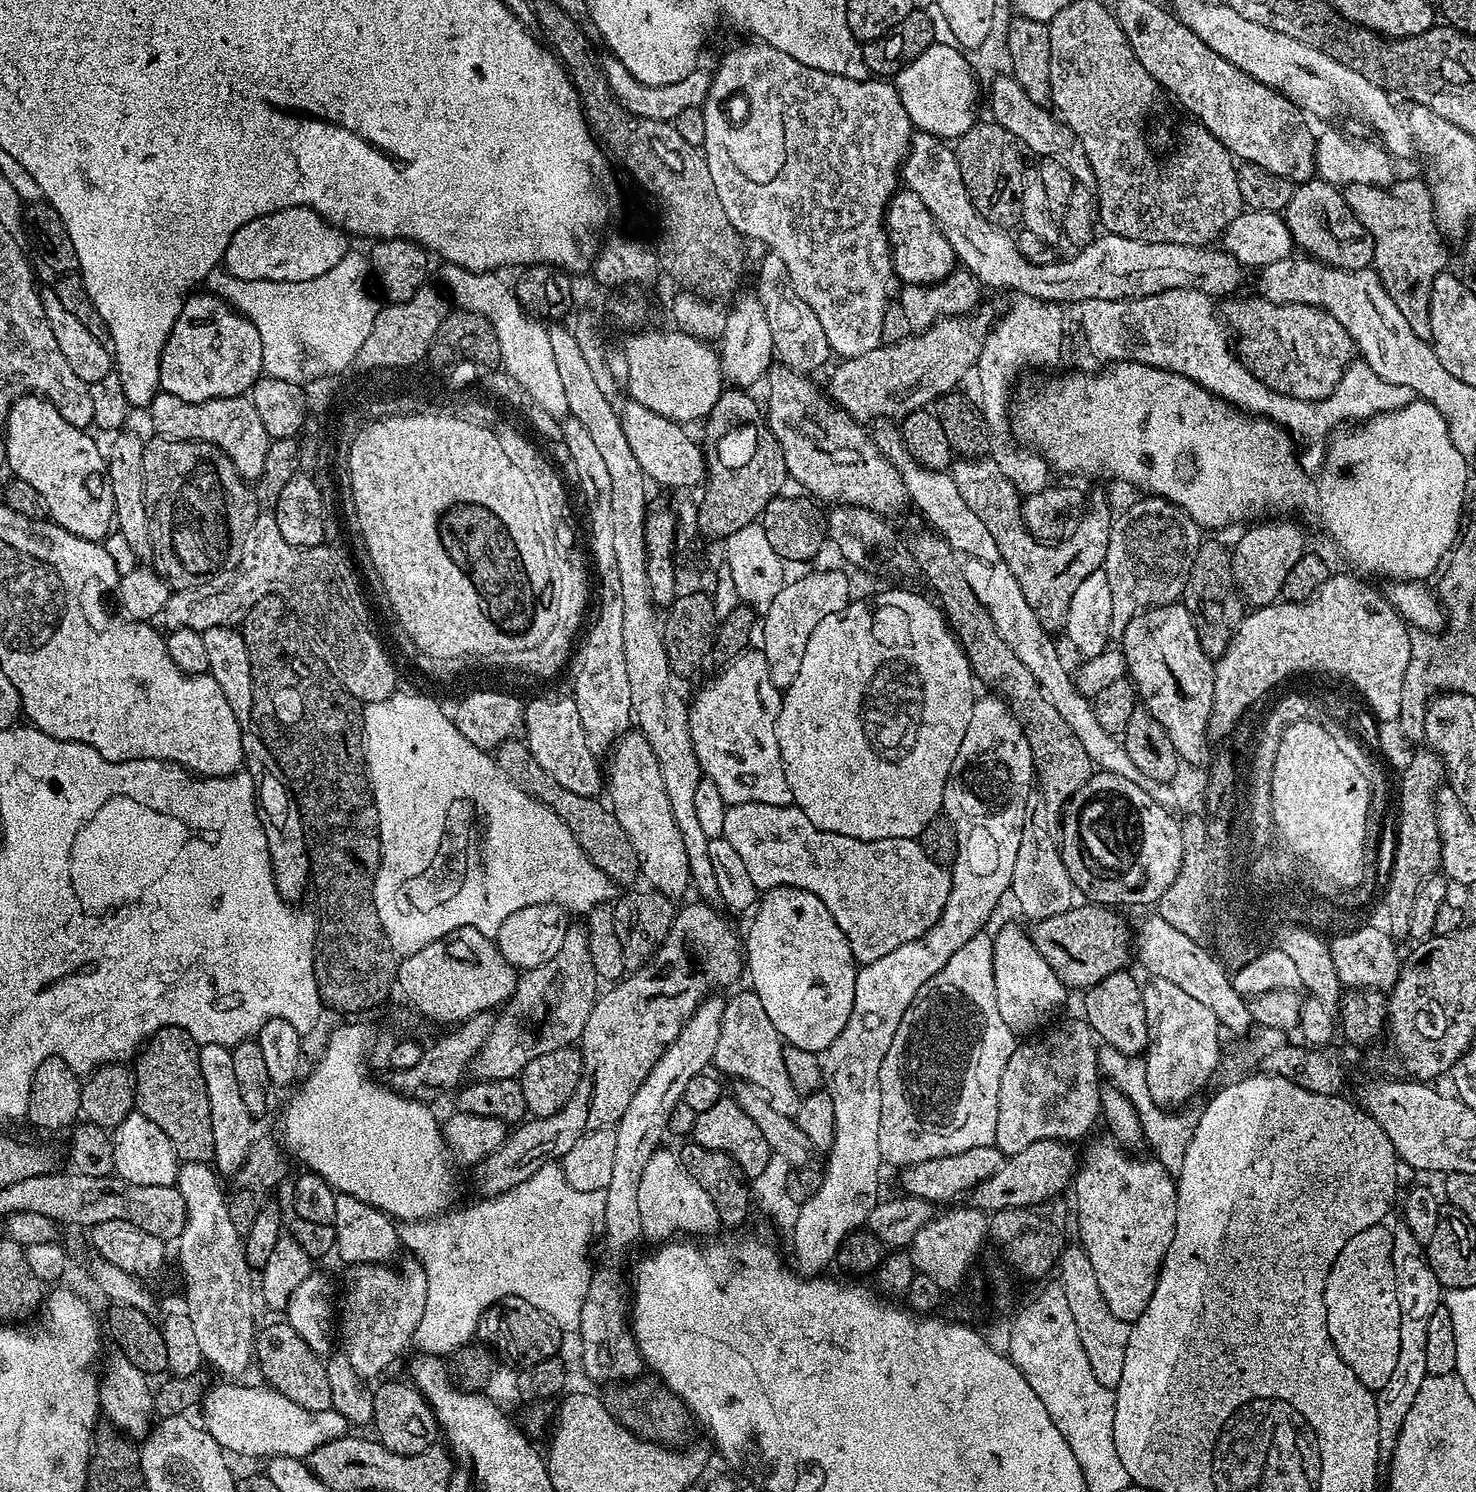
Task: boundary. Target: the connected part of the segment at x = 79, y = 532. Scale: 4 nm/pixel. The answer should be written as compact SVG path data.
M34 395L12 403L3 428L8 435L4 452L8 455L11 475L30 483L42 494L52 523L70 530L75 536L103 541L103 536L114 528L114 494L105 453L87 436L89 433L78 426L70 426L50 401Z

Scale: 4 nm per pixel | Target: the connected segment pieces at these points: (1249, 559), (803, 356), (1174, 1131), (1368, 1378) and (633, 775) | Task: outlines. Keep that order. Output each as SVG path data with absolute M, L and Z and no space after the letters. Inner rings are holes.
M1268 518L1245 528L1248 529L1241 534L1240 541L1236 545L1233 543L1230 548L1236 586L1249 605L1275 604L1286 573L1293 568L1294 562L1298 562L1298 558L1304 556L1304 532L1292 518Z
M771 250L765 251L763 254L765 256L760 260L760 269L756 272L754 291L761 300L762 309L770 324L775 359L786 365L787 368L794 369L795 372L816 374L812 372L818 371L828 359L833 359L834 356L830 342L826 340L826 330L822 330L822 322L818 322L818 314L814 314L814 310L810 310L810 306L806 306L806 302L802 302L802 298L798 298L794 286L788 281L786 262L782 262L782 258L778 258L778 254Z
M1107 1046L1099 1049L1097 1060L1105 1079L1113 1087L1119 1089L1134 1106L1135 1112L1138 1114L1139 1125L1142 1126L1145 1145L1150 1146L1153 1157L1172 1177L1177 1176L1182 1170L1186 1149L1190 1146L1190 1139L1193 1138L1194 1130L1197 1128L1200 1109L1204 1105L1203 1101L1198 1098L1193 1099L1179 1110L1159 1107L1152 1099L1150 1090L1147 1089L1145 1064L1142 1060L1135 1056L1124 1055Z
M1383 1223L1362 1230L1362 1234L1354 1234L1354 1238L1350 1238L1350 1242L1346 1242L1334 1258L1324 1287L1326 1326L1334 1342L1334 1350L1338 1350L1342 1362L1354 1370L1354 1378L1358 1378L1362 1386L1373 1390L1386 1386L1398 1359L1398 1326L1402 1322L1402 1314L1398 1314L1393 1250L1392 1229Z
M629 730L611 746L606 760L607 803L622 830L626 830L626 838L630 838L634 854L638 854L640 876L648 879L652 883L649 885L663 896L679 898L690 888L686 846L682 846L682 834L678 834L678 822L674 822L674 813L670 811L662 770L658 770L658 758L654 758L650 742L646 742L640 731Z

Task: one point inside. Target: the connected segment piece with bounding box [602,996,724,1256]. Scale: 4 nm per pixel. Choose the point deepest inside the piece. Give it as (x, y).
(639, 1132)

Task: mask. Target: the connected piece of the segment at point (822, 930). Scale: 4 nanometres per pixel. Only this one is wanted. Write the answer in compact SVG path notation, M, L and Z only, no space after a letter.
M770 888L759 897L754 909L756 917L752 920L752 925L748 928L748 936L743 937L742 951L746 957L746 976L752 979L751 991L758 994L762 1001L762 1007L766 1009L766 1018L774 1022L774 1030L778 1030L781 1040L785 1045L797 1048L798 1050L810 1050L811 1052L822 1054L842 1034L842 1026L846 1026L846 1018L850 1018L850 1010L854 1006L854 982L856 981L857 962L852 957L850 942L846 942L846 934L838 930L838 922L831 920L830 910L826 910L826 902L818 898L818 894L810 894L810 890L801 888Z

